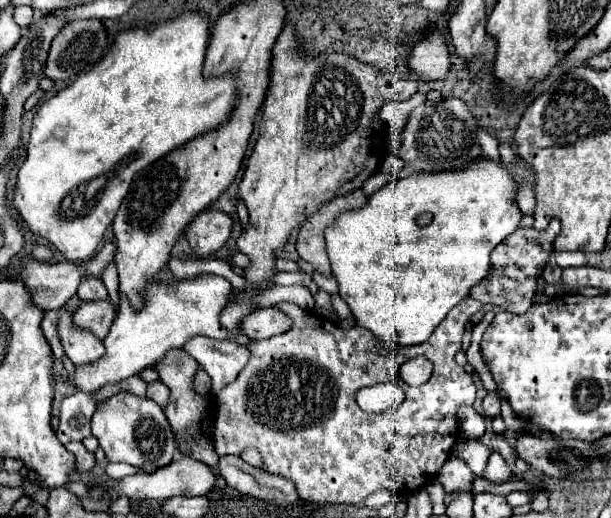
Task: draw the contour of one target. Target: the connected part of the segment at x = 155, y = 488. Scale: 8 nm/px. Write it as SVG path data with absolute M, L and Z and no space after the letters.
M181 456L179 460L173 460L169 466L163 466L151 474L145 474L145 472L139 472L139 474L133 474L133 476L127 476L123 480L109 480L109 494L113 498L119 498L121 494L131 498L133 502L165 502L173 496L201 496L201 494L207 494L213 486L215 486L215 480L217 480L217 472L215 468L199 462L199 460L193 460L189 456Z

